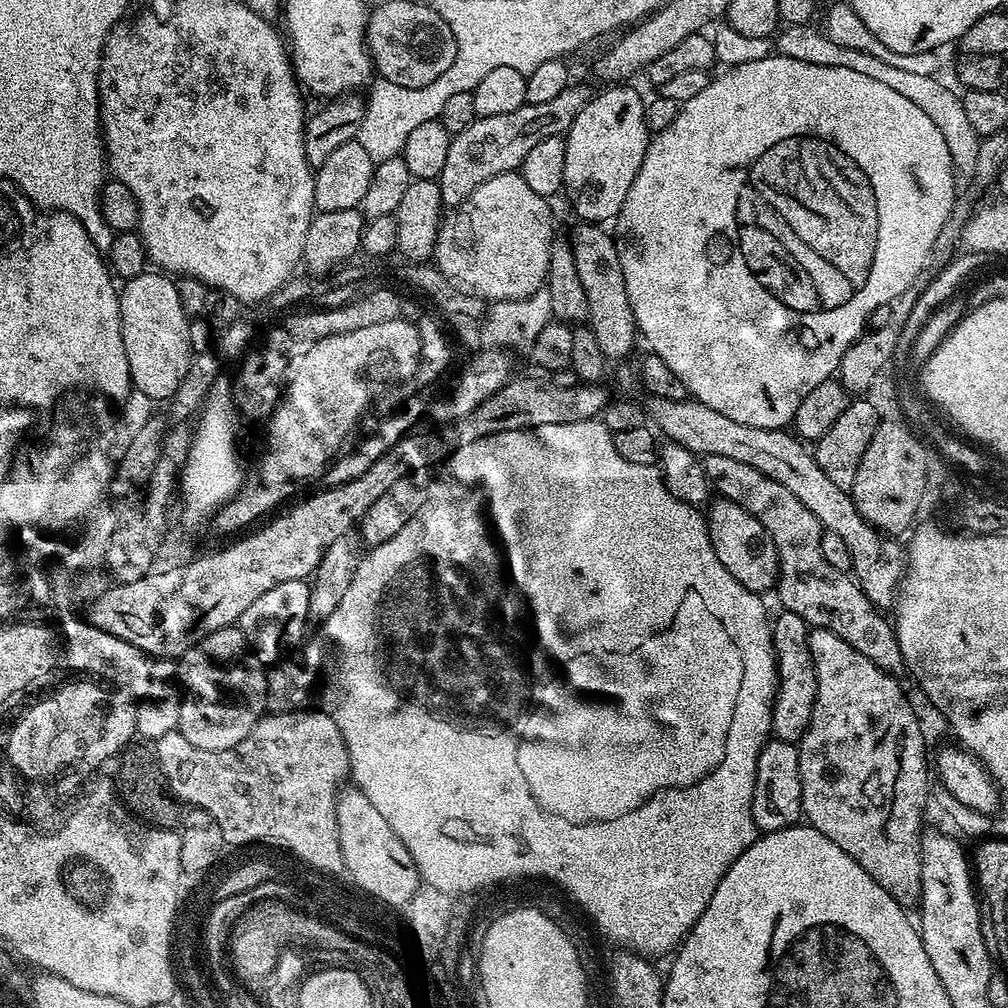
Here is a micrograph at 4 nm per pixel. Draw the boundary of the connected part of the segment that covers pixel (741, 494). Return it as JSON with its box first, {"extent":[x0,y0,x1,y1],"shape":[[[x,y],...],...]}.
{"extent":[702,456,904,673],"shape":[[[706,456],[702,463],[709,485],[715,491],[717,488],[723,499],[738,502],[742,510],[754,514],[770,534],[780,559],[780,579],[774,589],[775,595],[780,595],[779,607],[785,612],[798,614],[809,629],[825,628],[830,630],[830,634],[838,634],[842,642],[850,642],[858,654],[866,654],[866,658],[870,658],[870,662],[883,672],[899,673],[904,668],[904,659],[893,625],[884,621],[885,615],[870,603],[849,573],[834,570],[834,566],[822,558],[822,529],[818,518],[814,518],[814,514],[810,514],[810,510],[806,510],[806,506],[802,506],[802,502],[798,502],[782,482],[758,474],[758,470],[746,466],[746,462]]]}

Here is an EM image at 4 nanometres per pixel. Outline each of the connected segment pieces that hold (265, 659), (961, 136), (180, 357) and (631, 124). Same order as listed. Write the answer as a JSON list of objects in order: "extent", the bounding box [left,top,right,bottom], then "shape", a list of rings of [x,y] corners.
[{"extent":[238,580,310,666],"shape":[[[308,580],[294,582],[278,582],[274,590],[266,590],[266,594],[256,599],[253,604],[246,606],[240,615],[238,627],[246,638],[248,647],[256,653],[260,663],[265,666],[280,663],[289,654],[305,643],[306,633],[309,631],[310,592]]]},{"extent":[775,24,982,178],"shape":[[[794,24],[785,27],[775,37],[776,44],[780,47],[777,48],[779,55],[798,58],[798,62],[810,62],[814,66],[846,66],[846,70],[858,70],[858,74],[866,74],[866,78],[886,82],[886,86],[890,86],[890,90],[898,90],[898,94],[902,94],[902,98],[914,102],[914,106],[918,106],[918,110],[926,110],[926,114],[930,114],[930,122],[934,122],[934,126],[938,126],[938,130],[946,138],[953,169],[964,178],[970,177],[974,173],[975,158],[978,155],[982,138],[976,133],[974,126],[970,126],[970,122],[966,118],[966,110],[962,110],[962,102],[957,93],[954,94],[946,85],[939,84],[936,76],[897,70],[895,66],[882,62],[882,58],[874,58],[874,54],[838,46],[838,42],[829,38],[827,31],[820,29],[819,32],[818,29],[812,27],[808,24]]]},{"extent":[120,270,193,402],"shape":[[[145,270],[123,281],[120,293],[122,342],[126,346],[126,362],[130,362],[132,387],[150,402],[171,401],[193,358],[190,346],[190,317],[183,312],[176,280],[156,270]]]},{"extent":[563,86,650,225],"shape":[[[608,86],[605,92],[597,91],[592,100],[574,118],[570,130],[566,134],[566,170],[564,171],[563,191],[568,192],[568,200],[574,211],[584,222],[603,225],[604,220],[615,221],[622,210],[622,202],[626,202],[626,194],[630,194],[630,185],[642,166],[642,158],[646,158],[650,133],[644,117],[645,97],[640,97],[632,86]]]}]

